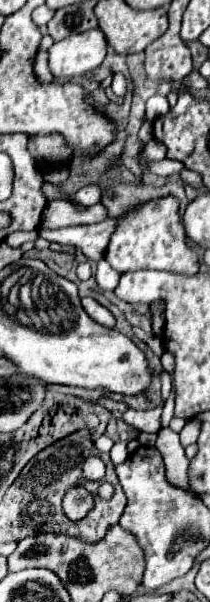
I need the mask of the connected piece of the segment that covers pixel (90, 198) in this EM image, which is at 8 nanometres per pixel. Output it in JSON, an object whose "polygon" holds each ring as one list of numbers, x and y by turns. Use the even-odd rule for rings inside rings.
{"polygon":[[92,183,92,185,82,187,80,191,76,191,76,193,70,195,70,201,80,201,84,207,100,203,100,185]]}

